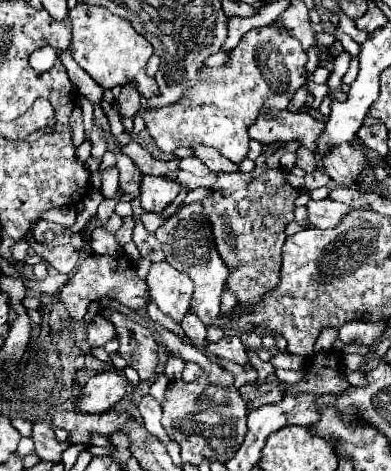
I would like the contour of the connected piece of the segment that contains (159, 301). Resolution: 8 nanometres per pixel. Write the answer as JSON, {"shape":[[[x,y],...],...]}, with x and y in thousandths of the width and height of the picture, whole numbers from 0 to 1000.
{"shape":[[[404,556],[389,561],[373,603],[409,662],[435,671],[445,684],[465,684],[491,624],[486,590],[471,577],[440,569],[430,556]]]}

